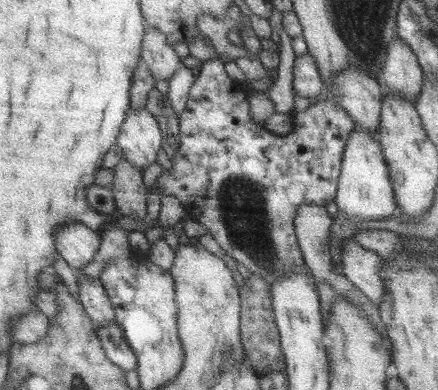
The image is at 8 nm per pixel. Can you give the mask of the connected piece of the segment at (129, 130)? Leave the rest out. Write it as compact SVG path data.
M145 107L132 108L124 125L119 145L127 160L141 170L147 171L153 163L157 164L163 151L165 139L159 119Z

